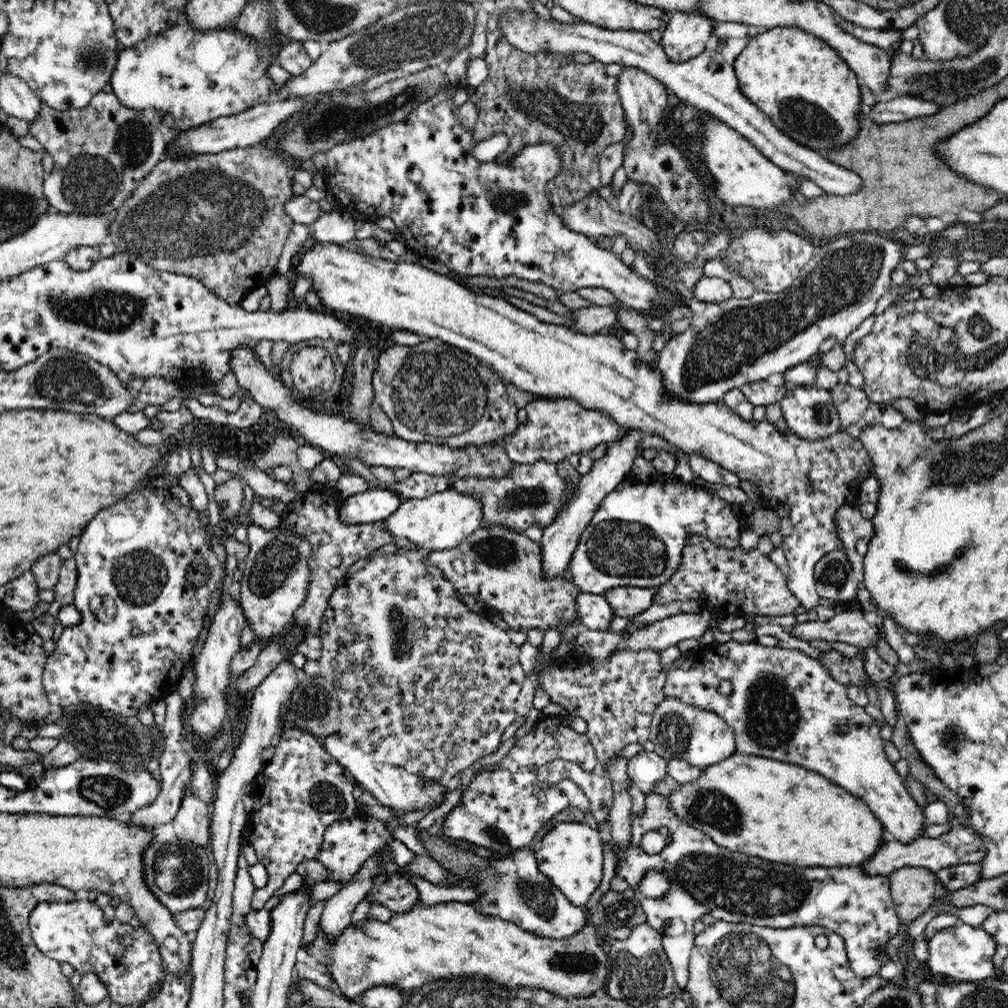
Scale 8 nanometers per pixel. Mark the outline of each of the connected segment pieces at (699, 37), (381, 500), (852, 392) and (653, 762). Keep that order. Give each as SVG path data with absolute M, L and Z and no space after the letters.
M674 10L659 44L672 62L688 62L690 58L704 52L715 25L713 18L701 12L688 14Z
M370 488L343 499L339 520L344 524L370 524L387 519L401 503L390 488Z
M838 383L830 391L833 403L839 412L842 431L852 424L863 422L870 400L862 389L854 388L848 383Z
M640 751L627 762L627 773L646 796L648 793L655 793L655 784L667 775L667 760L655 751Z

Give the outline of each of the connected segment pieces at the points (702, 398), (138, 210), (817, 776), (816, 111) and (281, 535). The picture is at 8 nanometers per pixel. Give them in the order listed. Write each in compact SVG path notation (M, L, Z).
M856 231L840 239L828 240L813 254L813 260L804 266L800 278L779 293L755 291L749 298L732 297L717 303L702 302L690 296L690 326L682 334L672 337L656 355L665 392L671 398L689 400L694 404L719 402L726 392L734 388L748 382L767 380L772 374L785 373L789 368L809 361L818 353L820 344L832 336L840 343L844 342L863 320L874 315L878 299L893 284L891 273L904 258L905 247L884 237L882 233Z
M258 145L246 148L233 148L223 150L216 154L193 154L189 156L166 156L147 174L140 184L131 193L129 198L123 202L111 222L108 234L108 241L114 243L116 252L124 253L131 258L139 259L148 264L155 270L165 272L179 273L180 275L190 276L204 283L206 288L215 292L220 298L228 301L228 304L238 305L246 294L250 294L256 288L262 288L270 282L278 268L278 260L286 245L286 240L292 231L294 220L288 214L284 213L284 204L294 198L290 179L288 178L288 169L292 163L282 155L277 149L271 150L268 147Z
M734 754L722 763L711 764L709 767L703 769L699 779L689 783L679 783L679 787L669 795L666 795L665 799L670 809L676 813L676 817L678 817L680 821L684 821L684 823L700 829L704 834L712 838L716 844L734 852L741 852L742 854L762 858L774 863L794 864L794 866L800 866L800 868L804 868L804 866L824 866L826 868L832 868L834 866L860 866L860 864L867 861L875 853L875 850L886 841L888 837L887 834L884 834L885 828L882 827L880 821L876 819L876 816L874 816L870 807L866 805L865 802L862 802L858 797L850 794L847 790L844 790L844 788L836 785L831 780L825 779L819 772L760 756Z
M774 27L761 30L750 37L746 47L736 55L733 63L740 90L748 100L760 110L783 132L817 152L843 147L862 130L859 118L861 86L855 72L842 57L823 40L810 32L796 27Z
M254 523L247 526L247 545L249 553L242 564L243 575L239 580L241 583L240 605L246 622L253 629L255 640L268 643L280 638L286 632L294 612L304 604L304 598L308 594L308 584L310 584L308 560L312 556L312 547L310 547L310 541L296 533L286 531L281 524L278 528L266 531Z

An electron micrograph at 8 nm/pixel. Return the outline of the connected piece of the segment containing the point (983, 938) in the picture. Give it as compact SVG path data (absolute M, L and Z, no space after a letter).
M968 924L940 929L928 940L928 960L926 966L930 967L931 980L941 979L953 982L972 983L982 979L998 978L994 967L996 956L996 941L981 927Z

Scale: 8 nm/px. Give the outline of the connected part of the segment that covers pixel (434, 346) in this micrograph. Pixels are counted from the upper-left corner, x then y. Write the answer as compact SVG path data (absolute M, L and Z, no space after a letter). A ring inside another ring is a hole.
M429 339L416 346L394 345L378 355L379 366L372 377L374 400L392 423L396 436L411 443L432 443L462 448L468 444L503 441L516 430L518 406L507 393L502 378L475 356L439 339Z

